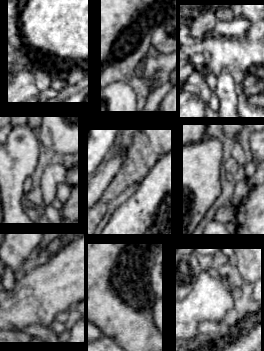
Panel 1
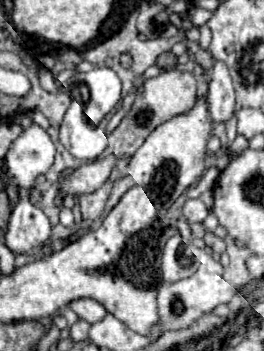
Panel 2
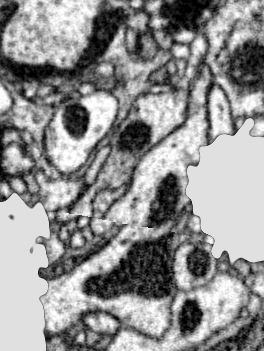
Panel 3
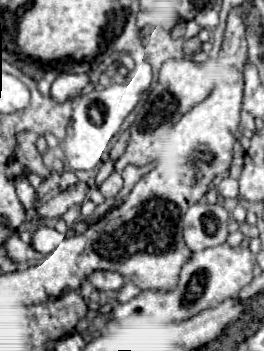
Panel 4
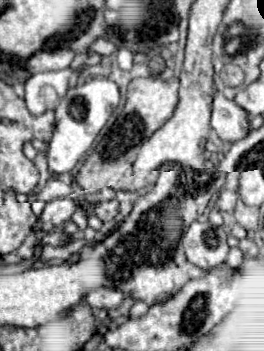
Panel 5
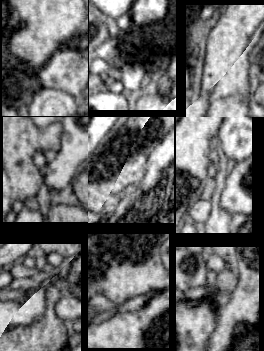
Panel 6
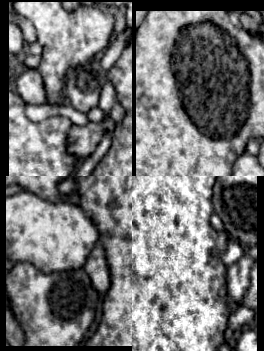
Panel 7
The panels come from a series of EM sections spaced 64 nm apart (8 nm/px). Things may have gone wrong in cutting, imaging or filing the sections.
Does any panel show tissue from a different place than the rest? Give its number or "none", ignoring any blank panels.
7

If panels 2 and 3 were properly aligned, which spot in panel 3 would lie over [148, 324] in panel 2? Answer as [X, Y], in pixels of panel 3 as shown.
[166, 333]

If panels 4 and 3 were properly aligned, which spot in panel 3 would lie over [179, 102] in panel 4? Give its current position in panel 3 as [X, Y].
[147, 135]

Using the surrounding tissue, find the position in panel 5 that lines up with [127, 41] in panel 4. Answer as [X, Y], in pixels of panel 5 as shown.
[103, 37]

